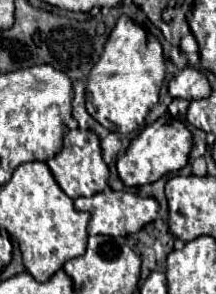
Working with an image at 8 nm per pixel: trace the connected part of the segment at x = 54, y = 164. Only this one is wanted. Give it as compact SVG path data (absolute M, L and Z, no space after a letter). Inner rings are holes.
M81 129L67 131L67 135L63 139L63 149L53 159L49 159L47 165L49 165L55 181L59 183L59 187L71 199L91 197L107 187L109 167L105 165L105 161L101 157L101 145L99 145L97 135L93 131L81 131Z

